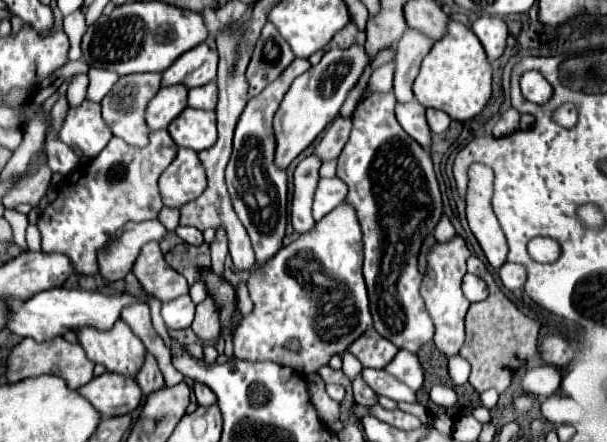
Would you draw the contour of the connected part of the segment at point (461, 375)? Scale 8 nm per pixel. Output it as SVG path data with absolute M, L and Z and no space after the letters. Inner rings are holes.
M460 355L448 359L448 371L454 385L466 385L470 379L470 365Z

